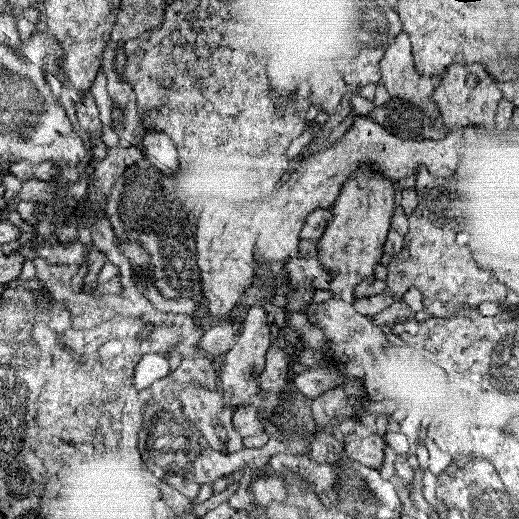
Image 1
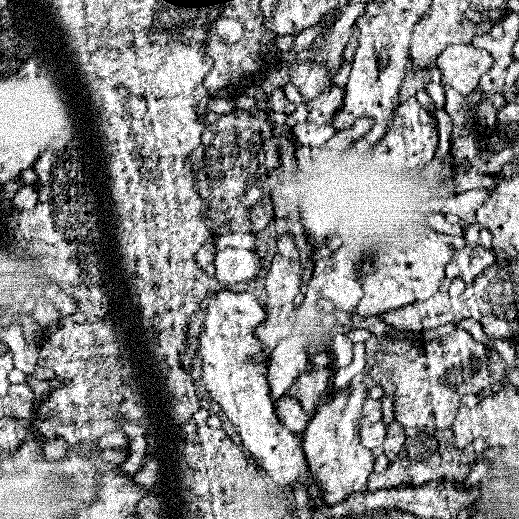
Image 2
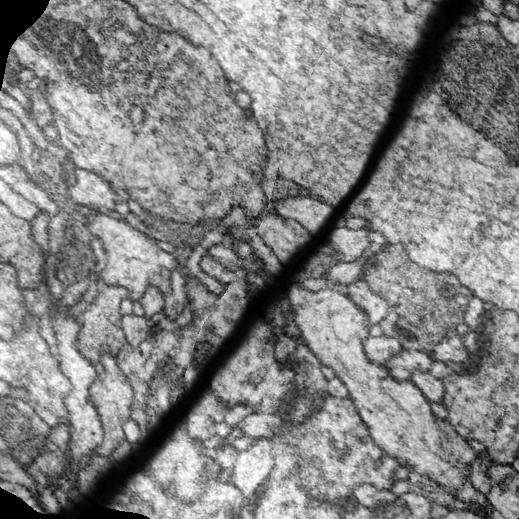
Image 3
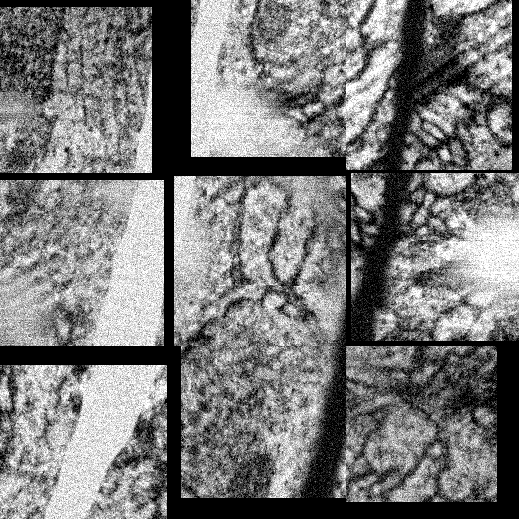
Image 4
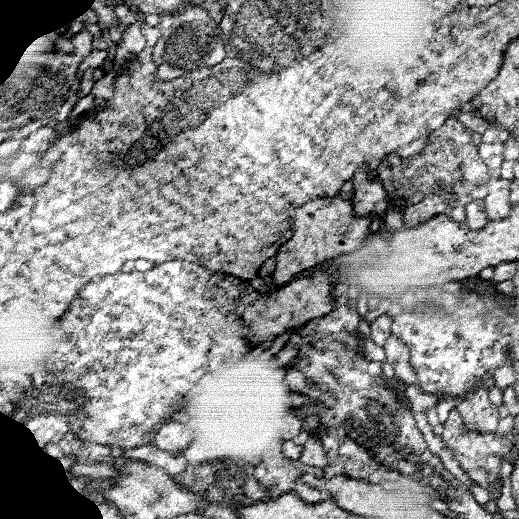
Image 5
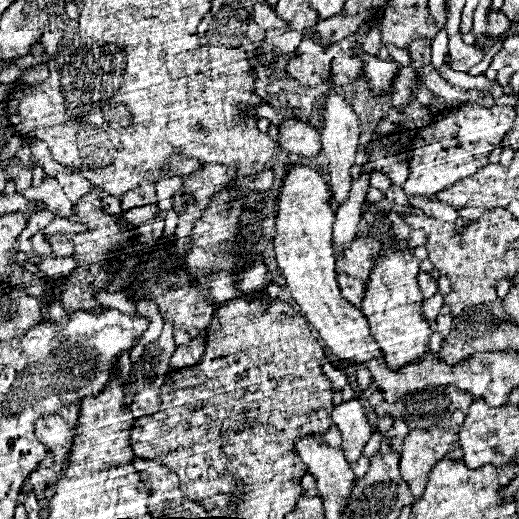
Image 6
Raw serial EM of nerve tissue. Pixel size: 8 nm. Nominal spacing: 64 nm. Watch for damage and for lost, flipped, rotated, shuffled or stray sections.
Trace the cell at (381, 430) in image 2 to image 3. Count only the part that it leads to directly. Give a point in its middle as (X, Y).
(151, 301)

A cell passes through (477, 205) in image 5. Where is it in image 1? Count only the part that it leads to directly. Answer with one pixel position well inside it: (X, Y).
(300, 471)

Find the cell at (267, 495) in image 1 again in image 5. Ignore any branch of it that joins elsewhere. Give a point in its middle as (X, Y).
(498, 206)

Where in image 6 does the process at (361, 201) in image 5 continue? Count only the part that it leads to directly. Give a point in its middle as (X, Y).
(297, 137)

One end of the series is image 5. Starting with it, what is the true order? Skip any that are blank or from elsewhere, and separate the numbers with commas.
5, 3, 4, 2, 6, 1

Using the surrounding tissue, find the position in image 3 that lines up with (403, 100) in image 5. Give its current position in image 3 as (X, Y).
(471, 242)

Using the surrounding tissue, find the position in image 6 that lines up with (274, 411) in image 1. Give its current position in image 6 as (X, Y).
(370, 81)

